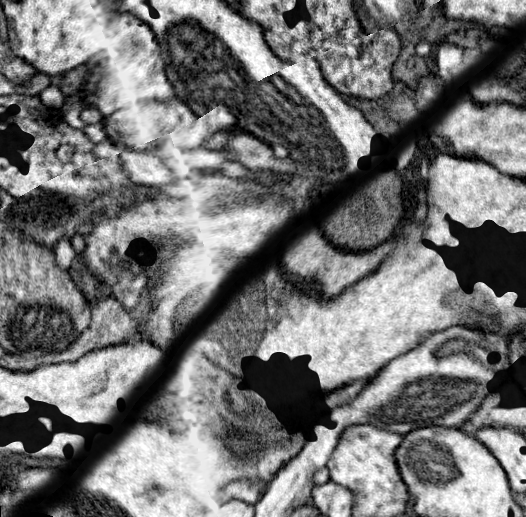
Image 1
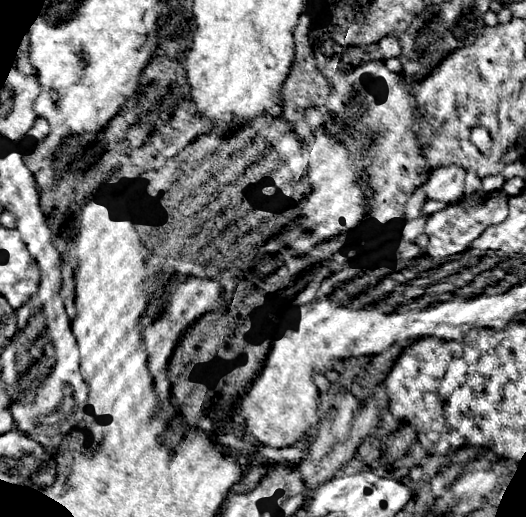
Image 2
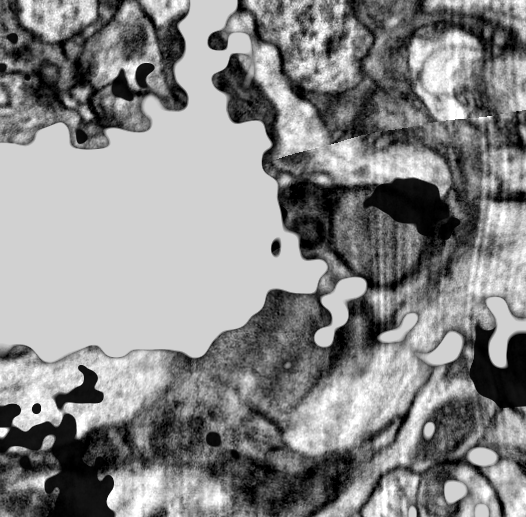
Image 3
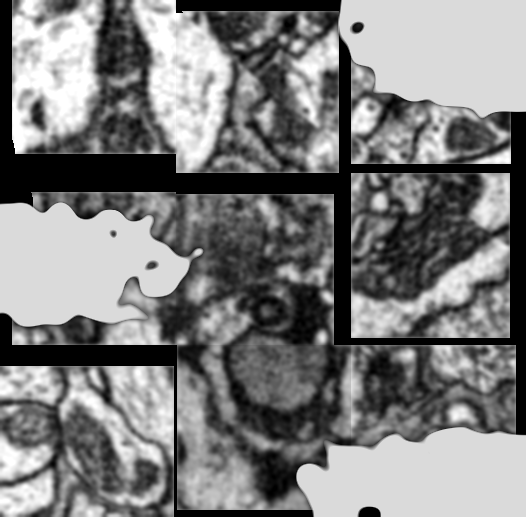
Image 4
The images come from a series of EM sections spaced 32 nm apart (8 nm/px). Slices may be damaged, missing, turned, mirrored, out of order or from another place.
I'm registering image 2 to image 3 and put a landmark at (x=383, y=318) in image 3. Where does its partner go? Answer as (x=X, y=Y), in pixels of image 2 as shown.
(x=147, y=337)

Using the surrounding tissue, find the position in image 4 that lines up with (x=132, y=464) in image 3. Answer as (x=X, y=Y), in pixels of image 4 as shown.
(x=101, y=93)

